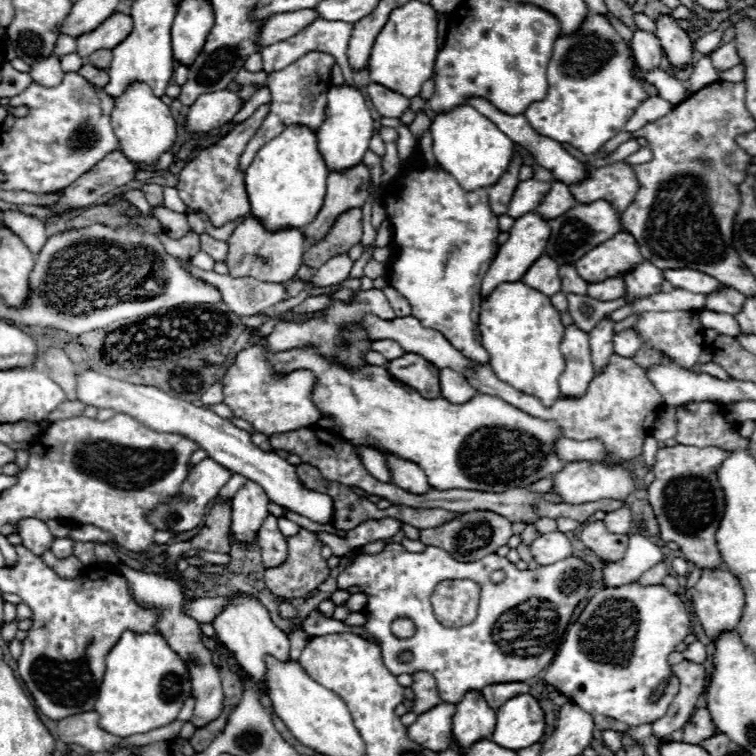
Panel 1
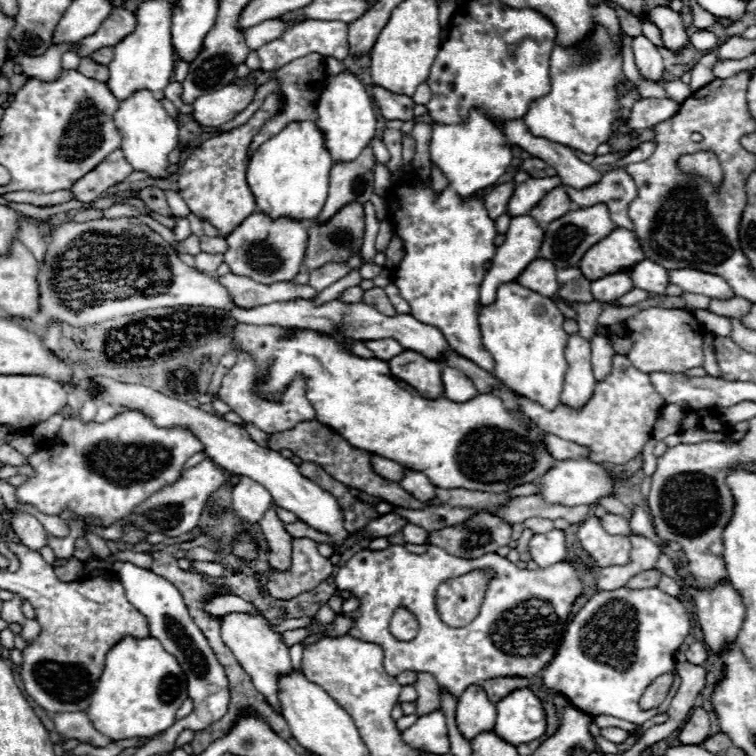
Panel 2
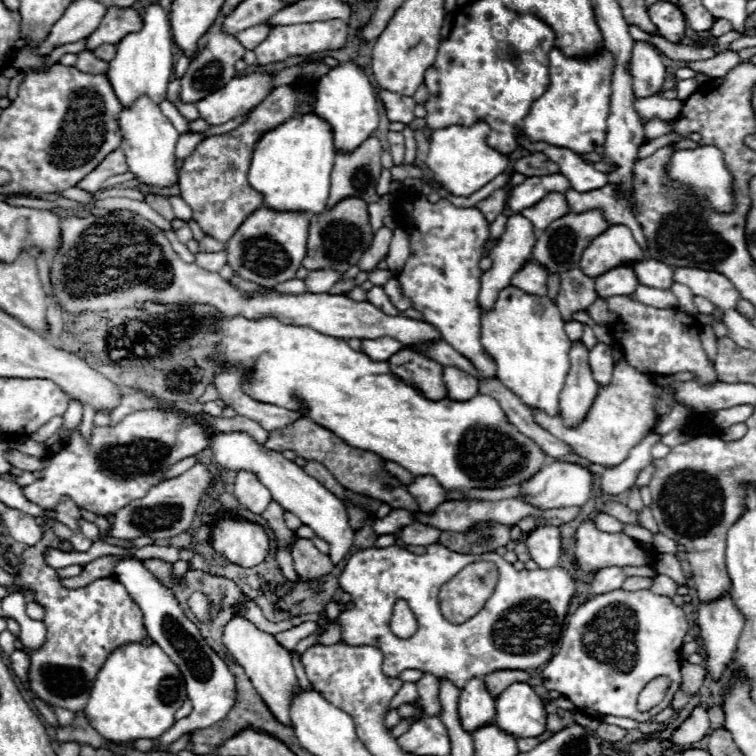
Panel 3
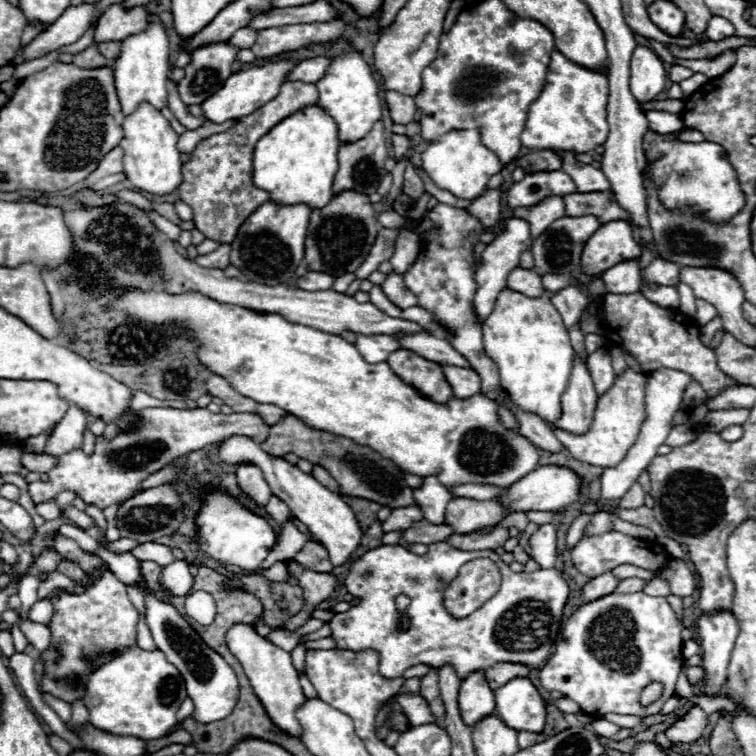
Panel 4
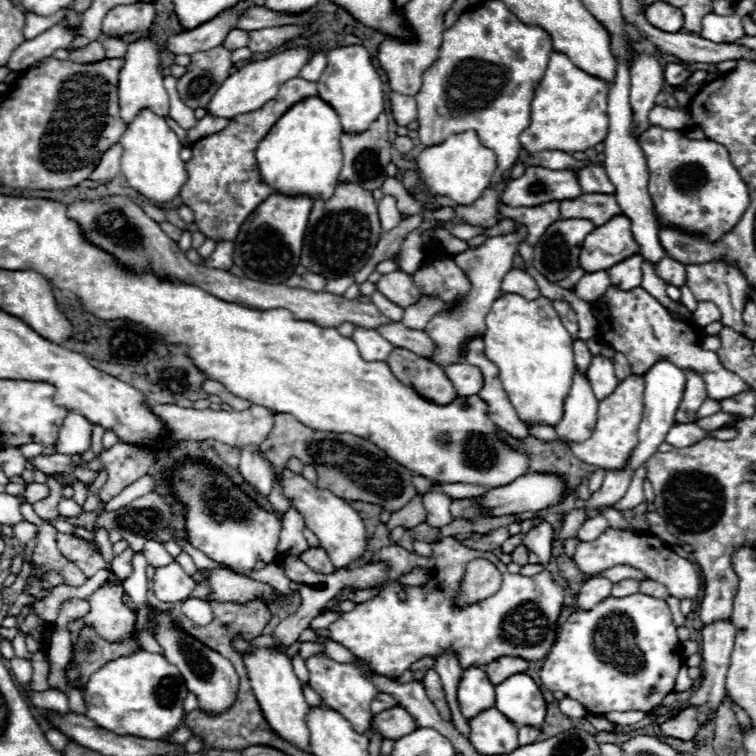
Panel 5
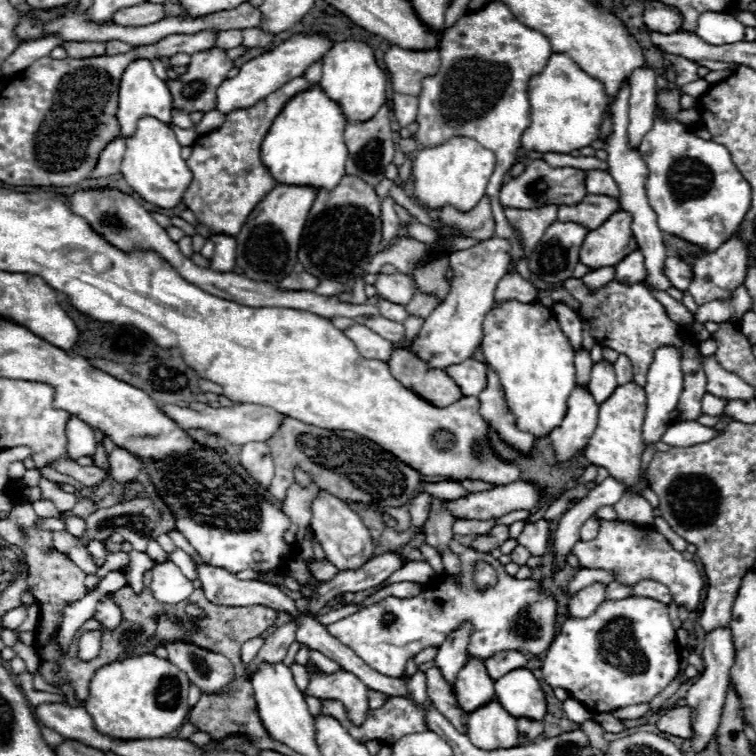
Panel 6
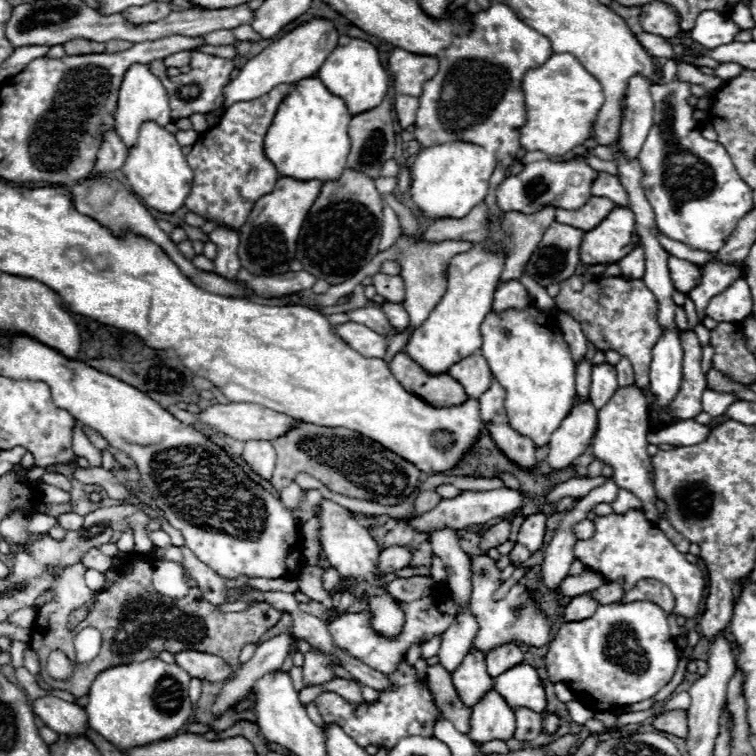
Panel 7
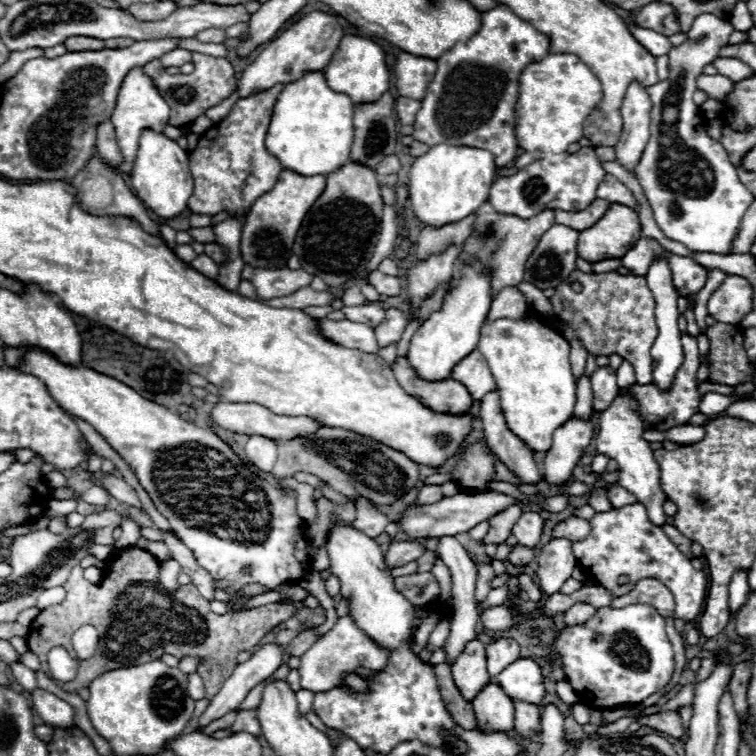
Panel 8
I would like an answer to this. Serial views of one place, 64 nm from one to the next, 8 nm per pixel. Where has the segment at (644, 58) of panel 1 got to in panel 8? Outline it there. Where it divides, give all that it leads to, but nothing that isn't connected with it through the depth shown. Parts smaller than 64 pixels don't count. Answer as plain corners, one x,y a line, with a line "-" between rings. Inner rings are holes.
632,82
624,96
620,114
624,118
624,126
620,140
614,144
616,162
628,172
634,172
646,148
646,140
650,138
650,98
646,88

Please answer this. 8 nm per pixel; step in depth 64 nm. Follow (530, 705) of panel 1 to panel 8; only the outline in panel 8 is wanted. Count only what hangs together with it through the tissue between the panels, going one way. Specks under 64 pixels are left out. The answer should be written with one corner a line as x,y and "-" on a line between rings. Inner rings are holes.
518,658
518,662
510,664
492,678
502,686
502,690
512,700
524,700
530,704
540,706
544,698
544,676
542,668
532,658

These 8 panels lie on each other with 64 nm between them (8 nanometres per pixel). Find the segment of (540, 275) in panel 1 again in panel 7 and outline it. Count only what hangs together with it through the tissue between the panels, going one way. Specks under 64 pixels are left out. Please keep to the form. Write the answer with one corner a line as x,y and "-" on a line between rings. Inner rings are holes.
516,280
506,282
502,286
496,288
494,292
494,302
492,302
492,312
506,312
510,308
514,310
522,310
530,306
530,298
528,292
524,290
524,286

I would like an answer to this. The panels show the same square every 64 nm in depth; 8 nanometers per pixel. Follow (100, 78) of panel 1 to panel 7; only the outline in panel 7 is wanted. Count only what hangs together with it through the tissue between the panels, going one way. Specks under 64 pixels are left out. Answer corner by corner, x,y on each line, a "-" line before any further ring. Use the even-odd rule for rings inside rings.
68,40
62,44
66,54
96,54
104,52
102,42
92,42
92,40

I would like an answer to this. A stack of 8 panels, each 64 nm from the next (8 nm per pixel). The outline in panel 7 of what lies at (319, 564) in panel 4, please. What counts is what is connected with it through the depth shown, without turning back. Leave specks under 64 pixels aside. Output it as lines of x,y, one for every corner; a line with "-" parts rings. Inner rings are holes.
328,568
328,570
324,570
324,574
322,574
322,582
324,582
324,588
326,588
328,592
332,592
332,590
338,586
340,576
338,576
338,572
336,572
334,568

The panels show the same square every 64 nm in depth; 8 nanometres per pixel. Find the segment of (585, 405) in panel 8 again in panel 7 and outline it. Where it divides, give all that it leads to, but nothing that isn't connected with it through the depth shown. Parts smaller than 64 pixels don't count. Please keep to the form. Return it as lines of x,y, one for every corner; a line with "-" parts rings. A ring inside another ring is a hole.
582,360
576,368
576,392
580,400
588,400
590,396
590,372
592,366
586,360

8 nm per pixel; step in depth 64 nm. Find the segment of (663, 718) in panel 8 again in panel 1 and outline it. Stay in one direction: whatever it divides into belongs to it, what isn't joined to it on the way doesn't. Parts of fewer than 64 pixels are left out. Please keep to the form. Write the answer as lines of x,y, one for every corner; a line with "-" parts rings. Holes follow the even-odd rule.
700,708
696,710
688,724
684,726
684,736
682,736
682,742
686,744
700,744
702,740
710,738
716,734
716,728
714,728
714,722
710,718
710,712
706,708

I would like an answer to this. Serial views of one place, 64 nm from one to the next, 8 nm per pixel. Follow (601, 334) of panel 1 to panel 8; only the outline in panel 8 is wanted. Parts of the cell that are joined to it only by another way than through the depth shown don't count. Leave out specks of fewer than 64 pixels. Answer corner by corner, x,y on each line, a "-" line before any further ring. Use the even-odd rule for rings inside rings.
598,368
592,374
592,394
594,394
594,408
604,410
612,404
612,400
618,396
618,384
616,384
616,372
608,368

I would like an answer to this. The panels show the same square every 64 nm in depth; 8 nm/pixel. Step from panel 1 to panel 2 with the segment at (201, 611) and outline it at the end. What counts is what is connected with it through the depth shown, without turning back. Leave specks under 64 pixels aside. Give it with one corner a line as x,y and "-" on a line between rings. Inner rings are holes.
220,596
220,598
212,600
212,602
208,602
204,610
210,612
212,616
224,616
228,612
250,612
250,614
260,612
252,602
246,602
246,600
238,598
238,596

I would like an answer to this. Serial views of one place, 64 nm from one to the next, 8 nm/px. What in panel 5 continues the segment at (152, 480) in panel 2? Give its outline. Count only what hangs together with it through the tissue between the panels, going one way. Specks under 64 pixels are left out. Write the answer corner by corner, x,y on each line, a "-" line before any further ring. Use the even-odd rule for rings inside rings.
156,404
152,406
152,410
168,424
168,428
172,430
172,434
176,436
176,440
220,440
232,446
246,446
246,444
260,444
262,440
266,440
266,436
272,432
272,424
274,424
274,412
270,408
264,406
256,406
252,404
246,410
232,410
232,412
224,412
224,410
194,410
194,408
180,408
176,404
-
116,442
112,448
104,450
100,458
94,458
92,462
84,464
80,456
72,456
72,460
78,466
86,466
92,470
100,470
102,466
110,472
104,488
100,490
100,500
108,502
114,498
120,490
124,490
128,484
136,482
138,478
146,476
150,466
154,466
158,460
142,446
130,446
124,442
-
34,482
34,484
28,484
26,490
24,490
24,498
26,498
26,502
30,502
30,504
34,504
34,502
38,502
38,500
44,500
48,494
50,494
48,486
36,484
36,482

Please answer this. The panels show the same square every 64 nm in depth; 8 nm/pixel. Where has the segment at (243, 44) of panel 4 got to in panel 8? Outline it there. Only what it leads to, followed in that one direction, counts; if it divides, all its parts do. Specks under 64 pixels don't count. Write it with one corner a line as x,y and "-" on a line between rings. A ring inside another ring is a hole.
208,28
208,30
202,30
194,36
198,42
214,42
214,44
222,44
226,40
226,34
224,30
218,30
218,28

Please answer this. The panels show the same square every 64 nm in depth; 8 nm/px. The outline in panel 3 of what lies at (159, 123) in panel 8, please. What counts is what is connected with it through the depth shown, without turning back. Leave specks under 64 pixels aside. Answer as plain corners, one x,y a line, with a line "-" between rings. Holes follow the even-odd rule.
152,4
144,12
142,30
134,32
134,36
126,36
126,40
122,40
122,44
118,44
116,48
118,50
116,50
114,60
110,60
108,78
110,78
110,84
114,88
114,94
122,102
122,106
130,108
130,104
134,104
136,98
142,94
150,96
150,100
154,100
154,104
164,102
168,82
172,76
172,68
174,68
172,52
170,52
172,34
170,34
168,14
158,4

